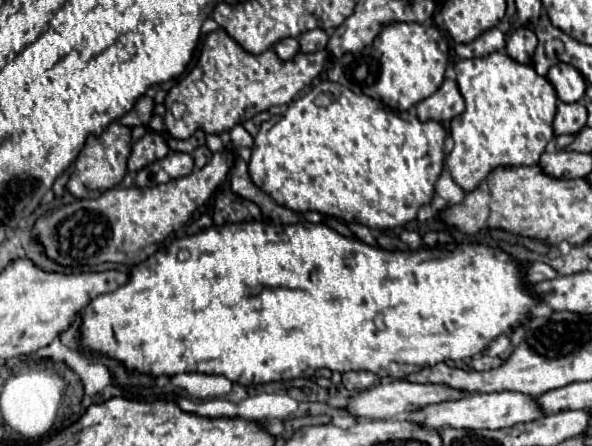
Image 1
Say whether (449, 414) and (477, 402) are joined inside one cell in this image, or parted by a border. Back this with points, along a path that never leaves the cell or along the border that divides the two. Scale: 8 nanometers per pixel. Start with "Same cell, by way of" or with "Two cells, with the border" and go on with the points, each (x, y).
Same cell, by way of (450, 415), (462, 408)

